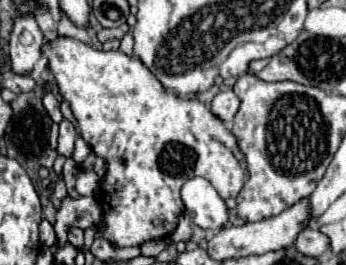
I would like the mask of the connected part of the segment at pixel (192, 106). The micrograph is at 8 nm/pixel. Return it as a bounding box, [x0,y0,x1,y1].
[43,36,247,246]

